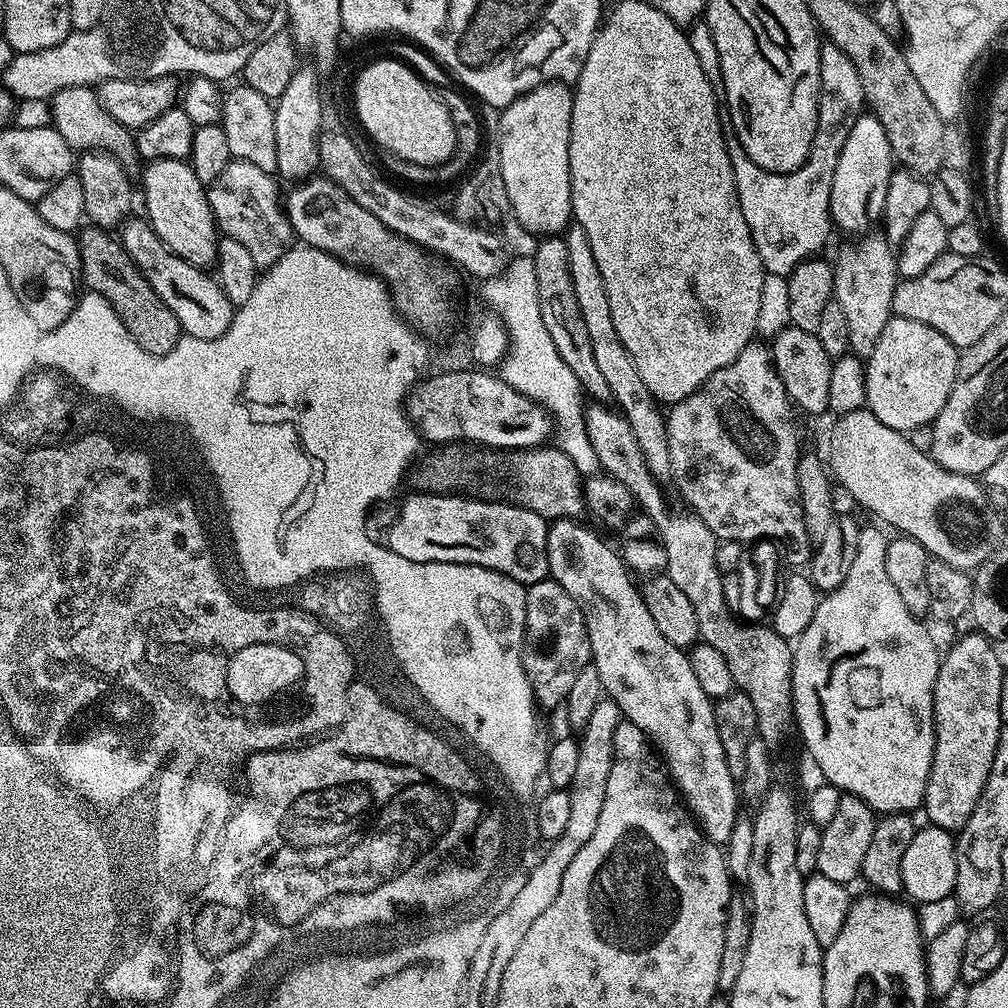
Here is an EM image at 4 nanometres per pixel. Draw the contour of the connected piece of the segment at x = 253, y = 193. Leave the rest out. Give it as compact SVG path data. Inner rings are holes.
M233 160L212 184L207 185L210 210L216 219L217 229L224 236L241 243L260 270L274 266L274 262L278 262L278 258L282 258L294 243L294 233L279 186L273 173L241 160Z

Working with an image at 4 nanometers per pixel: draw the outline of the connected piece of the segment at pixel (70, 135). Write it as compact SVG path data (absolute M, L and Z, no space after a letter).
M66 86L66 90L58 90L58 94L52 96L50 103L52 105L51 127L56 128L58 134L62 134L62 138L66 138L68 145L77 153L99 150L118 157L121 164L125 166L137 163L135 135L129 128L122 126L122 122L106 114L106 106L102 106L102 102L91 87Z

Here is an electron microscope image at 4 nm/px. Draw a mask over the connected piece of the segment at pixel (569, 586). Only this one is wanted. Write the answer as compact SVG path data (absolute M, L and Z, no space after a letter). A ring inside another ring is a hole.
M576 518L551 521L548 529L548 541L546 542L546 550L548 551L548 571L551 579L557 580L584 609L585 618L588 621L589 638L592 643L591 663L595 664L598 674L602 674L605 693L619 705L621 713L623 713L631 723L639 726L639 728L650 737L653 745L655 745L659 750L661 757L666 761L669 775L672 777L673 783L677 787L677 791L680 792L681 799L684 800L688 810L700 823L701 831L704 836L718 845L725 845L733 833L737 818L740 815L740 809L738 809L740 792L737 781L735 781L730 774L729 767L726 764L725 751L722 749L722 742L718 735L715 703L709 698L702 686L700 686L698 678L695 677L693 667L690 666L687 653L668 641L668 638L662 634L662 630L658 628L658 624L656 624L654 618L650 614L650 610L646 606L643 591L641 591L639 587L636 589L635 586L632 585L632 580L634 580L633 573L629 571L628 566L624 563L621 553L617 550L616 553L598 533L591 532L586 525L580 523L584 522L581 522Z

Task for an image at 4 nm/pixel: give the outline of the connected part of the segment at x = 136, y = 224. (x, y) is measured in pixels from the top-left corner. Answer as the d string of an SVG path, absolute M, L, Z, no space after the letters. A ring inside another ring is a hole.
M129 218L125 220L118 229L118 239L120 245L126 250L126 254L130 254L134 266L138 266L146 282L150 282L154 294L158 294L158 298L162 298L162 302L170 306L174 318L178 318L180 331L184 336L213 340L226 334L226 330L232 324L234 305L220 289L220 282L215 275L178 258L178 254L166 248L162 238L154 234L152 225L147 219Z

